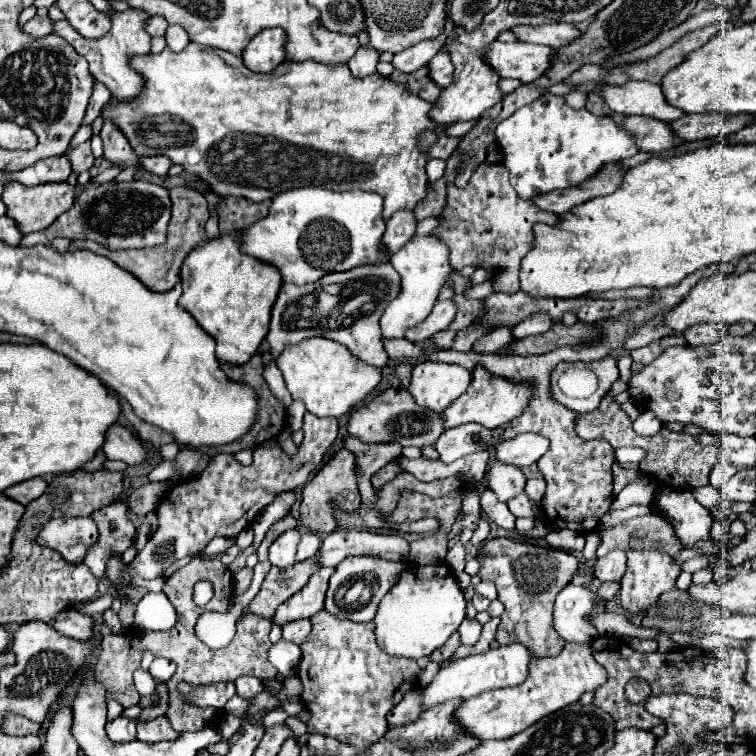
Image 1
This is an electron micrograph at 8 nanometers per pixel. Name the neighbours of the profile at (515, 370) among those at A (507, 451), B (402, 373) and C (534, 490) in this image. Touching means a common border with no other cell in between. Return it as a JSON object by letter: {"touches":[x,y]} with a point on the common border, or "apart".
{"A":{"touches":[537,434]},"B":{"touches":[402,361]},"C":{"touches":[544,493]}}

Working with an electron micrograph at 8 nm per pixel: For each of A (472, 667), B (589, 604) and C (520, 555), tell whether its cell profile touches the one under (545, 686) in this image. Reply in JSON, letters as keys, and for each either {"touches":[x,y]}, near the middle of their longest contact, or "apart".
{"A":{"touches":[504,686]},"B":{"touches":[579,642]},"C":{"touches":[553,655]}}

